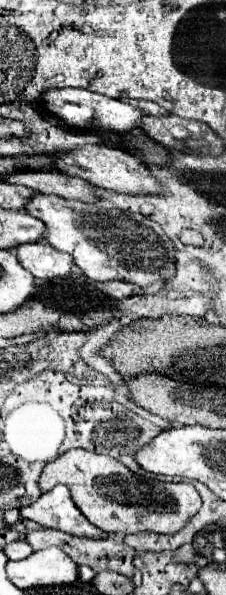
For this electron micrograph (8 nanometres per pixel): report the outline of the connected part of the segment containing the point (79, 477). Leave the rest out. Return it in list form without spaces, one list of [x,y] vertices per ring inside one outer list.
[[[72,449],[48,463],[40,475],[42,493],[50,491],[56,485],[66,485],[72,493],[72,501],[82,511],[82,515],[102,529],[104,533],[176,533],[182,529],[190,517],[200,509],[202,501],[192,483],[166,483],[144,479],[132,473],[124,463],[110,455],[98,455],[94,451]]]

